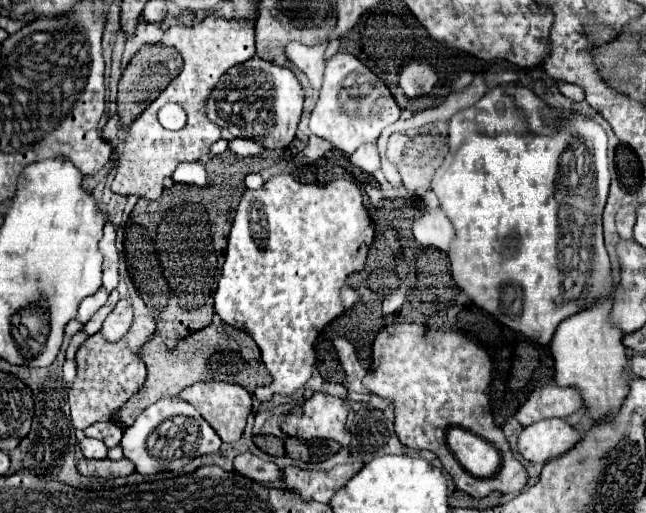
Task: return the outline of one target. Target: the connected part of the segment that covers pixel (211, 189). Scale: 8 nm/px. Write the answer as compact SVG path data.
M226 150L224 154L220 154L218 172L212 172L210 184L206 188L198 188L190 184L174 184L172 188L162 192L160 200L148 202L140 198L134 210L130 212L130 218L124 226L124 258L140 298L144 300L144 304L148 306L148 310L152 312L156 320L156 332L164 338L168 348L174 348L178 340L190 336L192 332L200 328L206 328L212 322L212 316L214 316L212 298L214 298L216 282L224 264L228 232L230 232L238 202L242 194L246 192L244 176L248 172L260 172L276 164L276 160L262 160L262 158L264 156L258 154L254 156L254 160L246 160Z

